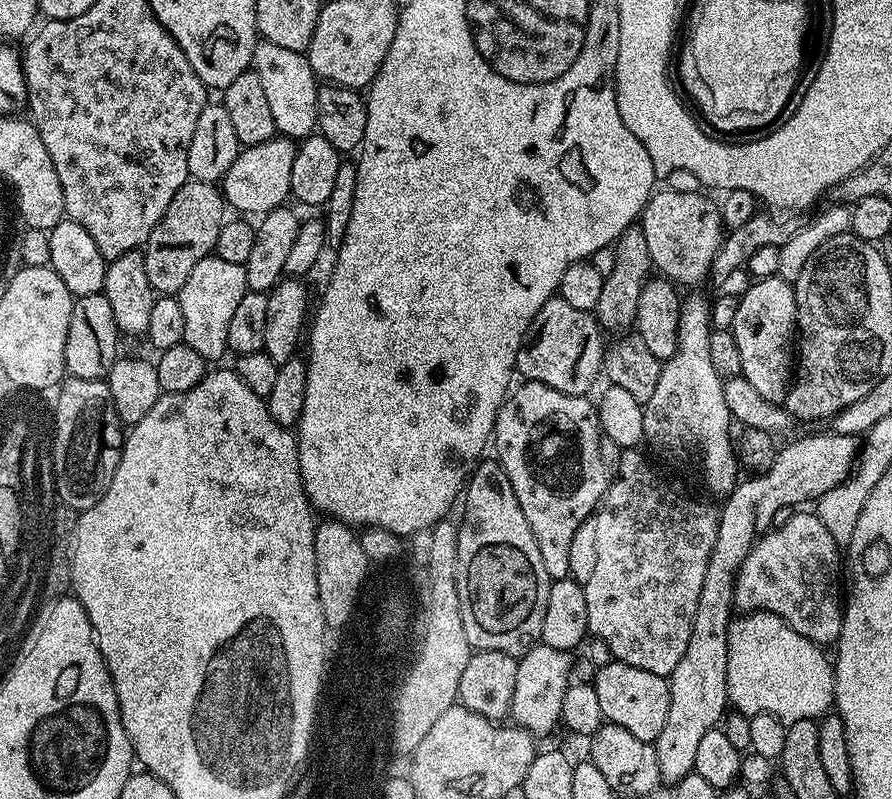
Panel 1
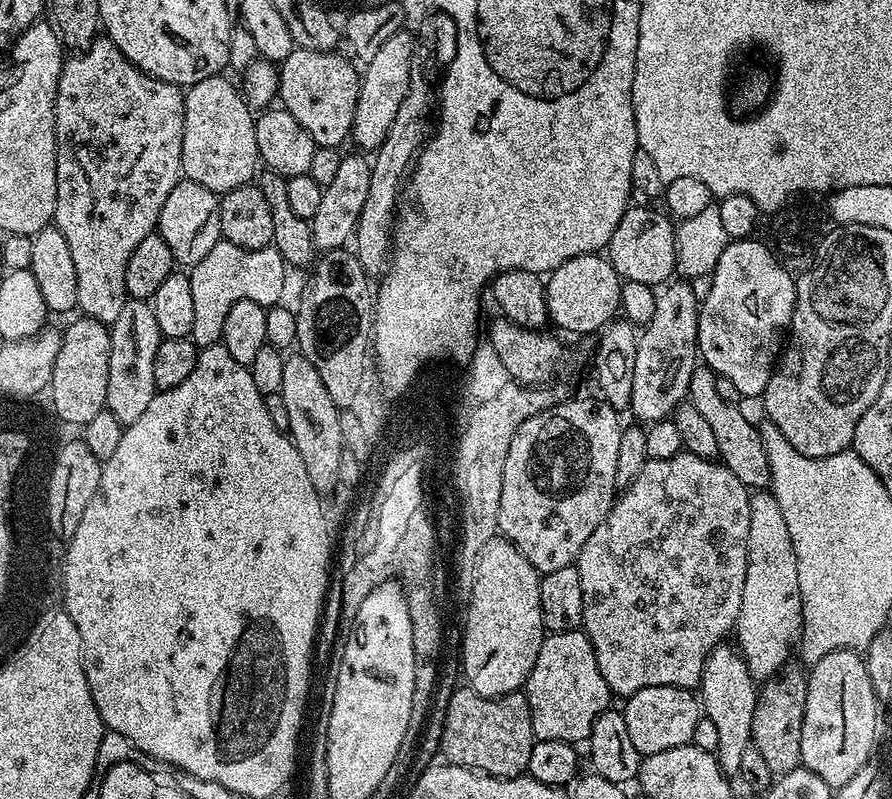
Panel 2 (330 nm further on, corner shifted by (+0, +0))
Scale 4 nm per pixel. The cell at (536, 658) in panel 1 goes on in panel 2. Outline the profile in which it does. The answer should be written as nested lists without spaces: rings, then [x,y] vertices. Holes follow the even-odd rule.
[[[682,450],[674,458],[649,459],[644,463],[638,478],[634,478],[634,482],[630,482],[630,486],[623,489],[612,501],[612,508],[598,526],[598,530],[594,530],[590,538],[586,538],[586,546],[582,546],[580,557],[575,562],[578,574],[582,578],[582,628],[592,639],[598,670],[608,684],[609,693],[616,695],[617,692],[620,698],[627,698],[638,690],[650,686],[670,685],[689,690],[699,687],[706,658],[721,645],[721,638],[727,633],[729,635],[736,626],[738,612],[742,606],[742,586],[746,582],[749,534],[750,489],[742,482],[738,482],[738,478],[730,474],[725,464],[698,458],[687,450]]]

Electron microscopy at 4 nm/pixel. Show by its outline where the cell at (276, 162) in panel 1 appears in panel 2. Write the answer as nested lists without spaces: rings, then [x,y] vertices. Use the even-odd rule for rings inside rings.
[[[181,178],[166,197],[156,227],[166,246],[170,246],[170,254],[177,265],[191,266],[202,262],[222,239],[220,196],[206,190],[206,186],[198,186],[198,182]]]

